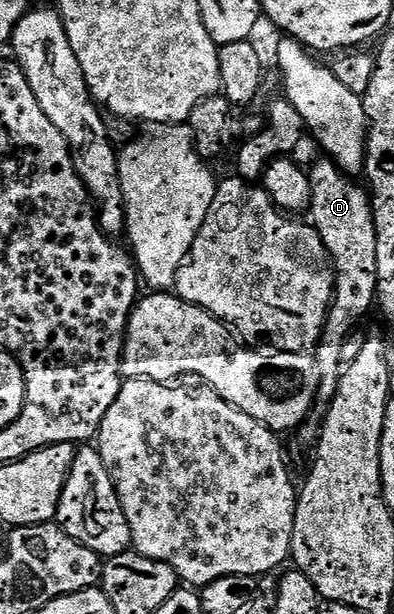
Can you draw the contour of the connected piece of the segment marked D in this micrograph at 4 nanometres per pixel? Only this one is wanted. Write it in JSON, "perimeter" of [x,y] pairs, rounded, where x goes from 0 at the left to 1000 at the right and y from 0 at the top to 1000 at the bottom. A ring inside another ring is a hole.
{"perimeter":[[[812,256],[812,261],[787,272],[787,283],[792,287],[787,362],[817,386],[832,415],[843,422],[843,435],[853,440],[843,500],[832,505],[812,555],[797,567],[802,591],[820,606],[812,614],[810,648],[840,653],[853,645],[858,622],[853,609],[873,591],[868,581],[873,554],[916,531],[914,520],[931,516],[934,505],[942,508],[954,492],[959,379],[949,373],[937,313],[921,303],[914,306],[896,287],[865,279],[860,269],[830,256]]]}

